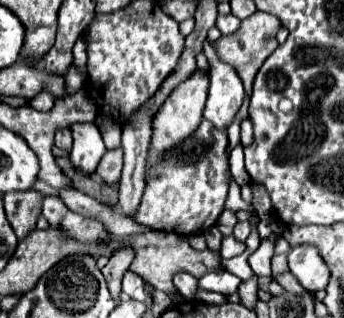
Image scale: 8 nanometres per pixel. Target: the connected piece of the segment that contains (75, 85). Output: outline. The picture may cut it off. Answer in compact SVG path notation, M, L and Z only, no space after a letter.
M71 66L71 68L69 68L69 74L65 76L65 80L69 82L69 94L79 92L79 90L83 88L83 84L85 84L85 78L77 72L77 68L75 68L75 66Z

